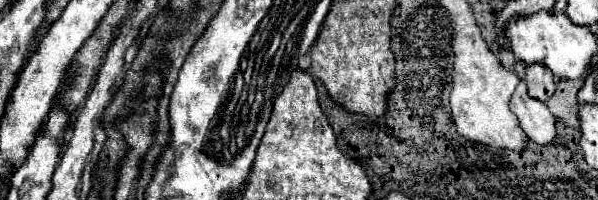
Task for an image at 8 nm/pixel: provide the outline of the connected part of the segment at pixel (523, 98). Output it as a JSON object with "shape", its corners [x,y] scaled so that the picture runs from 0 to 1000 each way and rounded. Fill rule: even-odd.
{"shape":[[[875,400],[865,420],[865,450],[855,480],[855,550],[868,590],[871,640],[888,700],[895,700],[898,720],[925,710],[928,590],[905,500],[885,480],[881,420],[875,420]]]}

